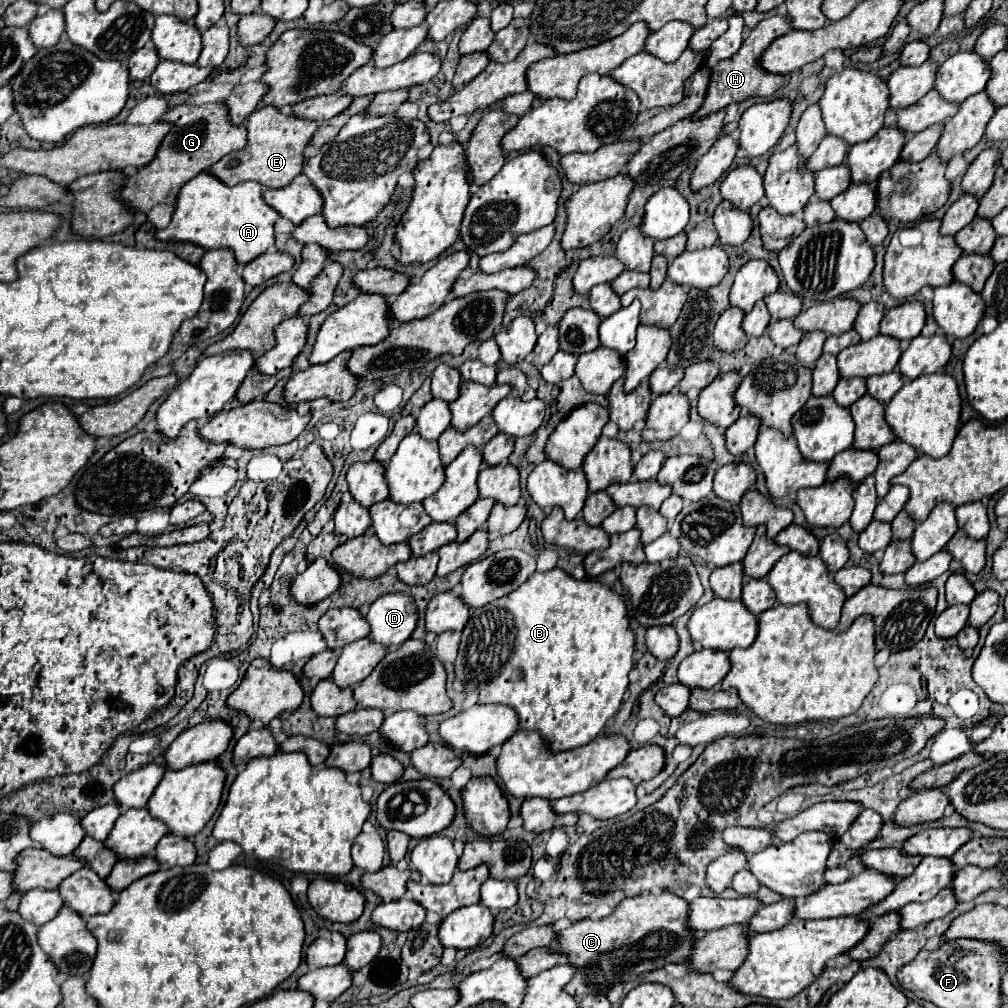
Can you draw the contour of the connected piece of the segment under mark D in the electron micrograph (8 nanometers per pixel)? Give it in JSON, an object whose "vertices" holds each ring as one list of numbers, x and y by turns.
{"vertices":[[388,593,370,605,366,619,372,627,370,639,394,649,410,639,418,623,418,609,410,595]]}

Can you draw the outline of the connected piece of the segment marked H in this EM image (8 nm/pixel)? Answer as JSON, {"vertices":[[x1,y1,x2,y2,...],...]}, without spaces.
{"vertices":[[776,15,776,17,770,17,770,19,760,21,760,23,750,31,750,35,742,41,742,47,738,49,738,53,734,53,730,59,724,59,724,61,720,61,718,65,712,67,712,75,710,75,706,99,704,99,702,107,692,115,692,119,702,119,702,117,706,117,706,115,710,115,710,113,716,113,716,111,728,107,730,103,746,101,748,97,772,97,772,95,782,87,784,77,782,77,782,75,772,75,772,73,766,73,764,69,760,69,760,67,758,67,758,59,760,59,760,53,762,53,776,37,788,33,790,29,792,29,790,19,788,19,788,17,782,17,782,15]]}

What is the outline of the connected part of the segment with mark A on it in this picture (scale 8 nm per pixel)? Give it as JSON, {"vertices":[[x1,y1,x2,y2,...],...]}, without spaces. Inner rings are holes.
{"vertices":[[208,171,190,179,178,195,172,221,164,229,156,229,160,241,184,241,204,249,232,249,238,265,246,265,274,245,274,223,278,213,262,199,262,185,248,181,234,187,224,185]]}

